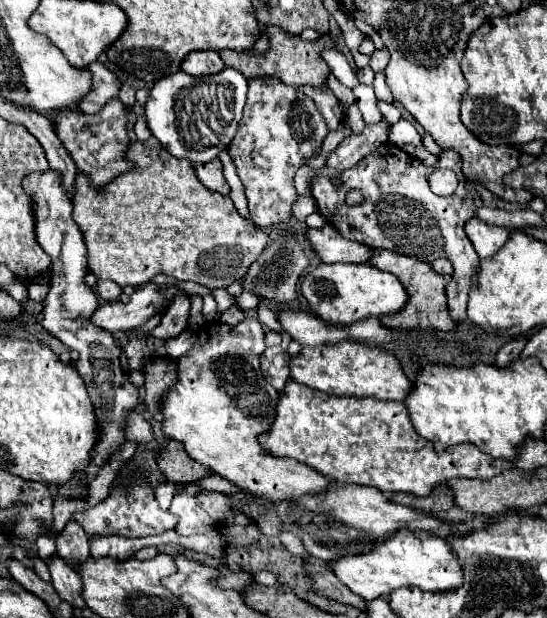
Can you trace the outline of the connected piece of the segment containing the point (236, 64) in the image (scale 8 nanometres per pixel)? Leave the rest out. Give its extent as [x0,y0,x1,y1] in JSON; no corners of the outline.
[220,27,336,87]

